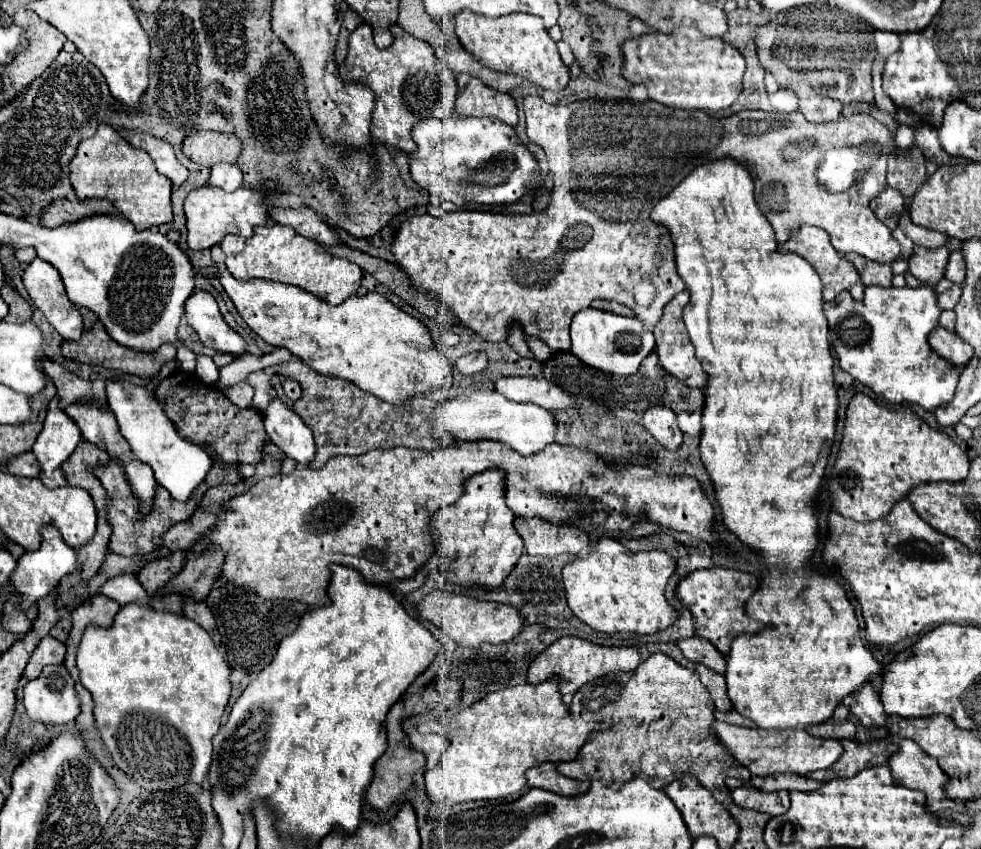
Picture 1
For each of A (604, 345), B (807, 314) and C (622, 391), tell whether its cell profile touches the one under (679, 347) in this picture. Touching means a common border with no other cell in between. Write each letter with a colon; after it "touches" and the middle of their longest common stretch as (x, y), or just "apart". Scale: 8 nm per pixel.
A: touches (654, 341)
B: touches (691, 340)
C: touches (670, 373)

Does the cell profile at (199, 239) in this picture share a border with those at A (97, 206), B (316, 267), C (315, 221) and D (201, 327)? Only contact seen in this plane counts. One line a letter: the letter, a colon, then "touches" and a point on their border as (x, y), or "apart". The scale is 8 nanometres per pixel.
A: apart
B: touches (241, 236)
C: touches (267, 213)
D: apart

